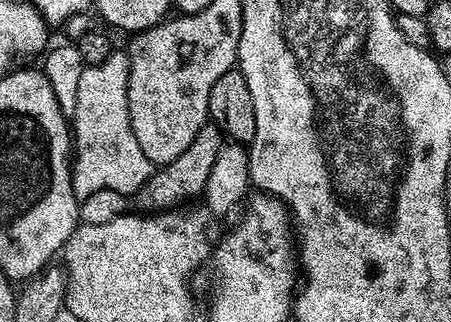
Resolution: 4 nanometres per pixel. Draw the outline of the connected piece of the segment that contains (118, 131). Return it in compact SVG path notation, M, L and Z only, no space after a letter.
M120 49L106 61L85 66L78 80L78 105L74 116L74 162L72 188L77 200L84 200L100 189L117 190L126 196L139 191L152 178L154 166L146 159L131 129L127 107L127 85L131 61Z

